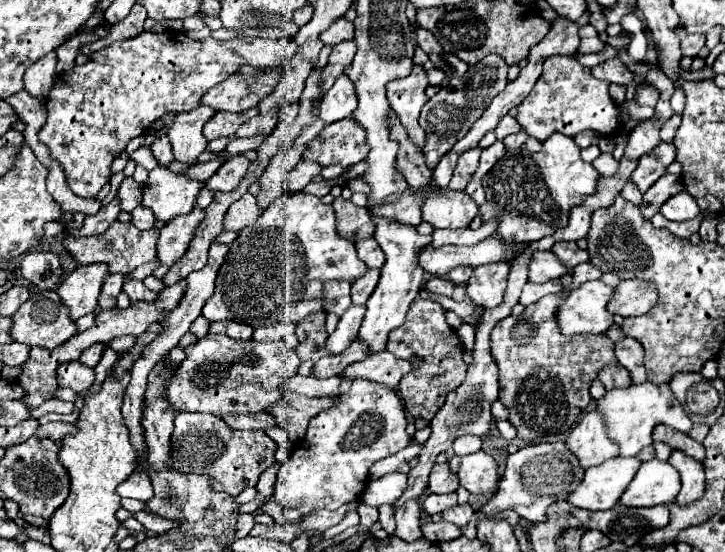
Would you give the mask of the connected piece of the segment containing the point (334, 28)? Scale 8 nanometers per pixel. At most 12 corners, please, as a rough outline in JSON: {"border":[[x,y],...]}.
{"border":[[336,19],[320,35],[324,45],[354,39],[354,25]]}

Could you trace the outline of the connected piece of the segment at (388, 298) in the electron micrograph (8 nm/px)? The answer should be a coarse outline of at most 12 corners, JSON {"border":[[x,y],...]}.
{"border":[[374,217],[386,255],[358,339],[384,351],[420,291],[430,235]]}

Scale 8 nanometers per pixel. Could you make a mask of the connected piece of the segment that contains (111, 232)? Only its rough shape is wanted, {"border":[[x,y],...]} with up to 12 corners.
{"border":[[112,223],[104,235],[66,237],[78,263],[128,275],[156,259],[158,229]]}

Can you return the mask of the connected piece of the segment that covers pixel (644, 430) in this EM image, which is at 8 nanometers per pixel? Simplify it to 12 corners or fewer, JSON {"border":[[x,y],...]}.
{"border":[[650,381],[598,399],[620,455],[650,445],[656,425],[690,433],[668,385]]}

